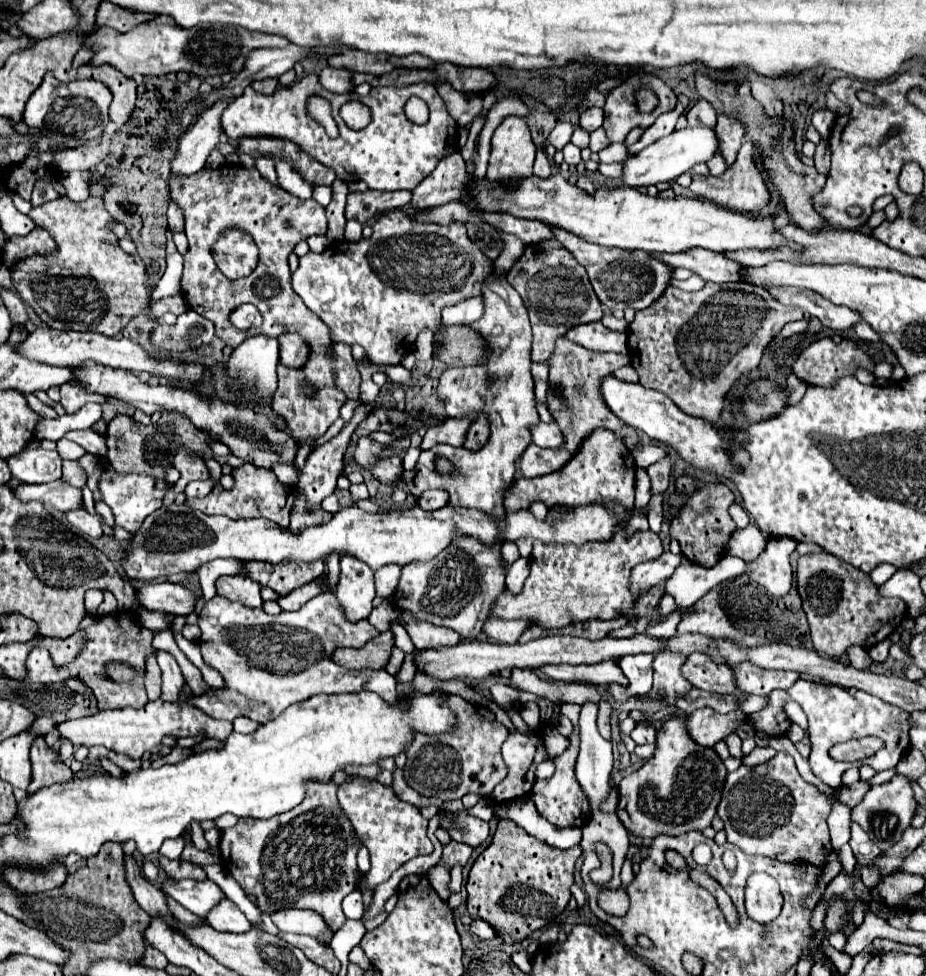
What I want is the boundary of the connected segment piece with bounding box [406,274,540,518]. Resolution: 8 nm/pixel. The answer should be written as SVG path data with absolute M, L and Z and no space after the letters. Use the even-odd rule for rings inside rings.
M494 274L486 278L482 286L482 298L486 312L484 316L472 324L476 332L480 332L492 354L488 364L474 366L474 368L456 368L444 370L438 384L438 400L444 404L448 414L468 414L468 412L488 412L490 414L490 440L480 450L466 450L464 446L452 448L446 444L432 446L424 450L418 458L414 472L408 476L406 486L408 492L416 498L426 490L440 488L450 494L448 506L464 506L464 508L478 508L486 510L486 514L494 514L494 518L502 518L506 508L502 506L506 490L514 482L516 462L522 452L530 444L530 426L534 426L540 416L536 410L534 398L534 378L530 374L530 322L528 312L522 304L520 294L506 282L506 278L496 278ZM488 378L494 378L494 384L488 384ZM438 454L452 460L458 468L458 476L446 480L434 472L434 460Z

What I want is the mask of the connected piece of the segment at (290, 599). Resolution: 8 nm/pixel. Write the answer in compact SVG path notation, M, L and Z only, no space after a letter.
M308 582L308 584L302 586L300 590L294 590L294 592L286 594L286 596L282 596L282 598L278 600L278 604L282 606L282 610L298 610L302 604L306 604L310 598L318 596L320 592L322 592L322 590L320 590L318 582Z

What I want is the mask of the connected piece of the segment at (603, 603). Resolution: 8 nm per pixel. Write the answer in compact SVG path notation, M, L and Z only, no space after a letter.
M618 530L610 542L586 542L586 546L542 546L542 542L534 542L532 556L530 556L530 576L526 578L524 590L518 596L502 594L492 610L490 620L484 624L484 634L488 638L498 640L500 644L516 644L518 638L530 628L532 624L544 628L544 630L556 630L564 628L568 624L578 624L586 620L614 620L624 616L630 624L636 622L634 618L634 606L638 604L638 596L630 590L630 574L634 566L642 562L656 560L662 554L662 542L658 534L652 530L636 530L632 536L626 534L626 530Z

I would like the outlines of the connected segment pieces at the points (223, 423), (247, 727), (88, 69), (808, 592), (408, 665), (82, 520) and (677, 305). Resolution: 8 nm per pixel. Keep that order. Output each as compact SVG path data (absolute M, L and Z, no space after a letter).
M86 362L86 366L74 366L72 370L78 370L78 382L84 390L90 390L94 394L102 394L106 398L118 398L124 400L128 404L132 404L134 408L140 408L142 412L146 412L148 416L152 412L162 412L162 410L178 410L182 414L186 414L200 430L210 432L212 436L218 436L220 442L224 442L226 446L232 448L234 456L270 470L272 464L276 462L284 462L284 464L292 464L298 444L296 440L290 438L288 432L276 430L268 418L264 414L256 414L252 408L248 406L234 406L234 404L222 404L218 398L212 400L204 400L200 398L196 392L186 392L186 390L178 390L166 384L158 384L158 386L148 386L142 378L134 376L128 370L114 370L108 366L98 366L94 362Z
M236 718L234 720L234 724L236 724L236 732L242 732L242 734L250 734L250 732L254 732L260 724L258 722L254 722L254 720L248 720L248 718Z
M82 66L76 74L76 78L92 78L98 82L104 82L114 100L112 100L112 110L110 110L110 120L114 122L116 132L120 132L126 124L132 122L132 112L136 108L136 82L124 74L120 74L116 68L112 66Z
M828 552L820 554L806 554L798 560L798 592L804 602L804 612L810 622L810 636L814 642L814 650L818 654L826 654L832 658L844 656L850 646L862 646L864 650L872 648L874 644L886 640L906 618L906 602L900 598L882 598L878 594L876 584L870 580L870 576L862 570L854 570L848 562L842 562L840 558L834 558Z
M406 654L402 668L400 668L400 672L396 674L396 680L398 682L406 682L406 680L412 680L414 678L414 655L413 654Z
M70 510L66 512L66 520L70 530L74 530L76 534L82 534L86 538L100 538L102 536L102 526L98 522L96 516L88 514L86 510Z
M706 282L698 292L684 292L668 286L668 290L664 290L656 302L652 302L652 306L636 312L634 322L628 326L628 356L640 376L642 386L666 394L684 414L706 418L708 422L716 424L726 392L736 384L738 378L758 368L766 344L786 322L802 318L804 310L782 306L782 302L778 302L766 288L750 286L746 282Z

